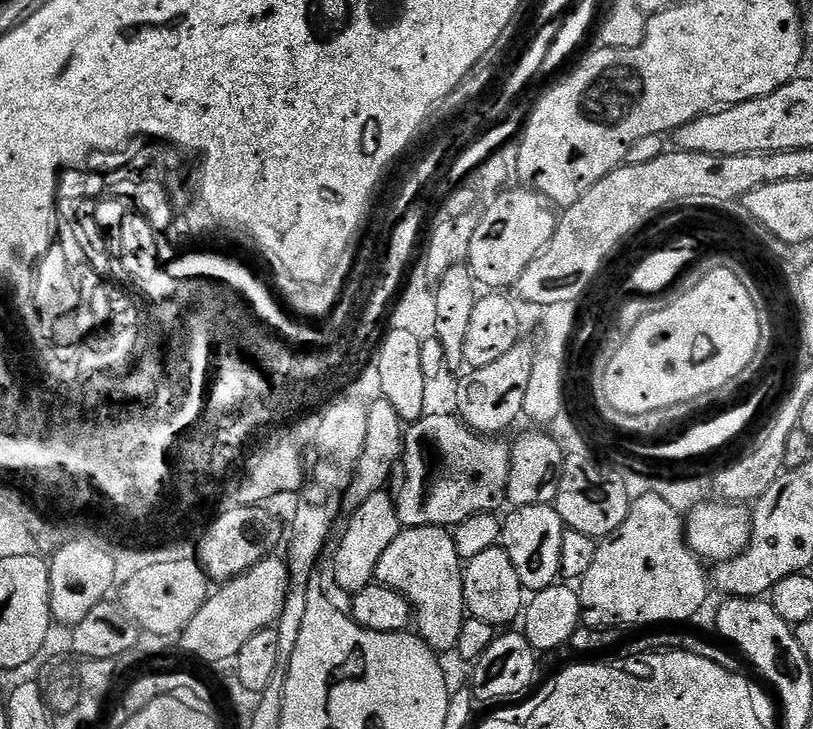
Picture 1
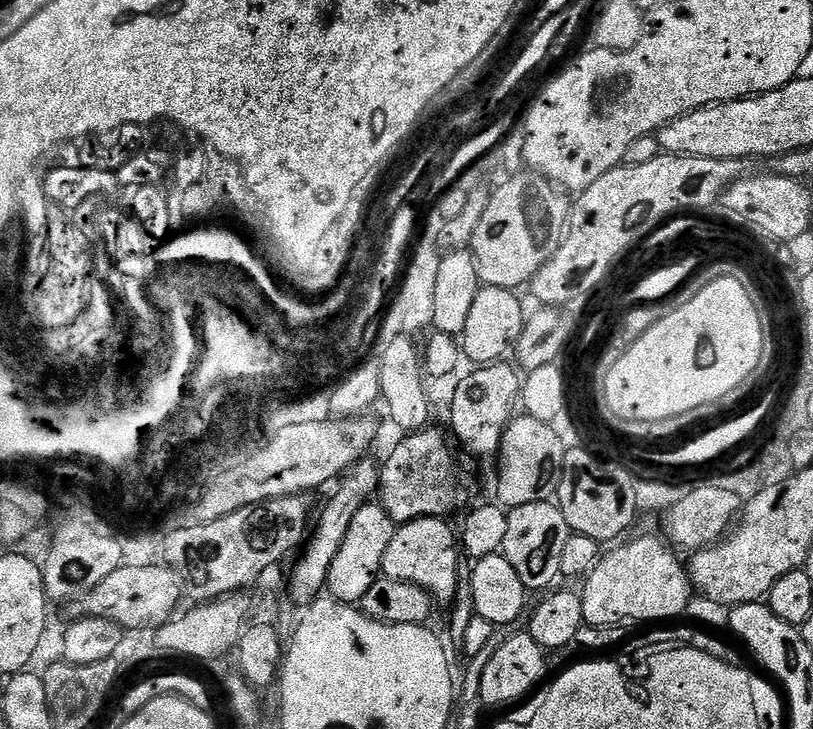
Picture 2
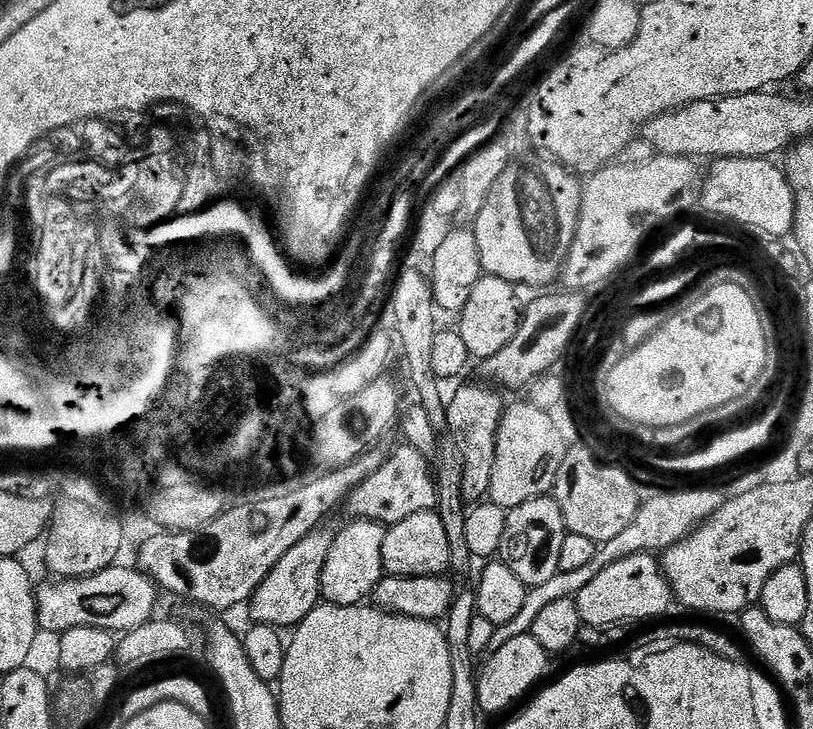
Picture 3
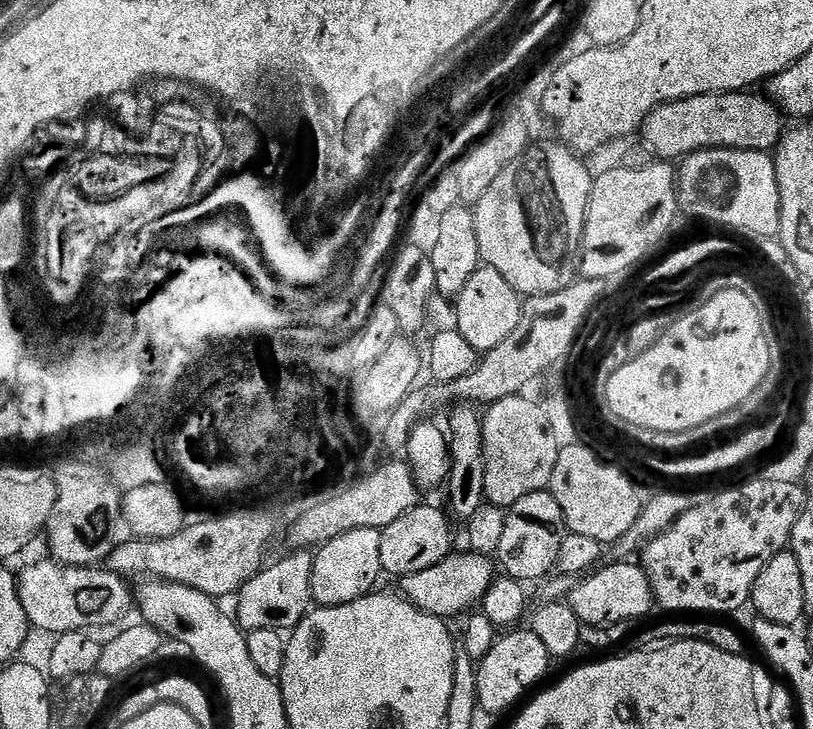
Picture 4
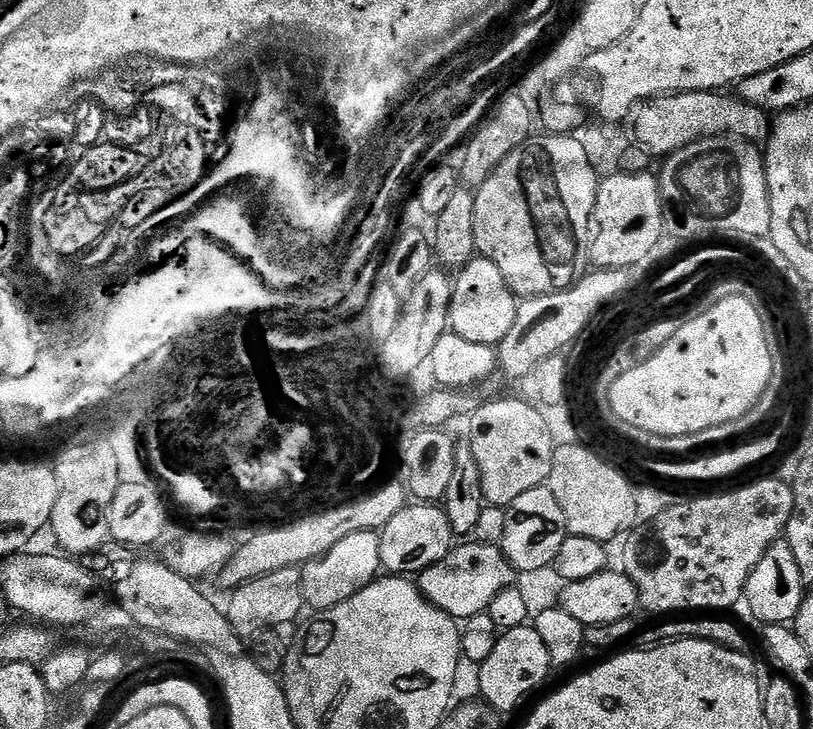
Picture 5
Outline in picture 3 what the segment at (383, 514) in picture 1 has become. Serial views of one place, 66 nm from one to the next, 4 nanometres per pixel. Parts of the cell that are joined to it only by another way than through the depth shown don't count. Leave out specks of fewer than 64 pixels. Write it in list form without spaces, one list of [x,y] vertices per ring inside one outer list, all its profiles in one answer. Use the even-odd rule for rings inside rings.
[[[353,519],[344,529],[339,529],[334,538],[334,546],[330,546],[330,558],[326,558],[326,566],[322,566],[321,597],[334,606],[363,605],[371,597],[374,586],[386,575],[382,562],[382,542],[384,541],[385,525],[373,520]]]

